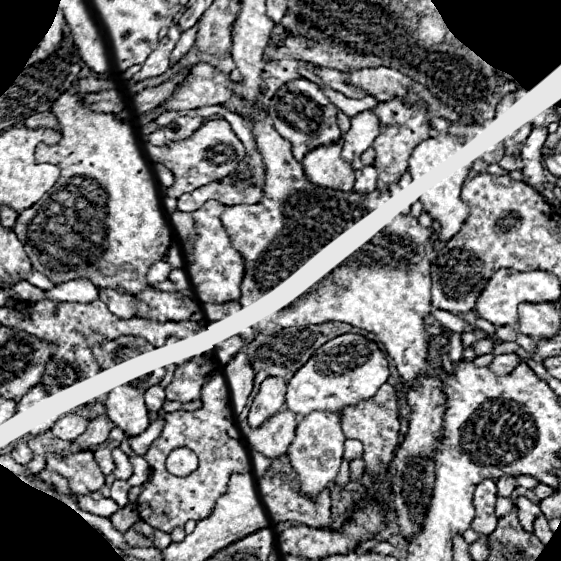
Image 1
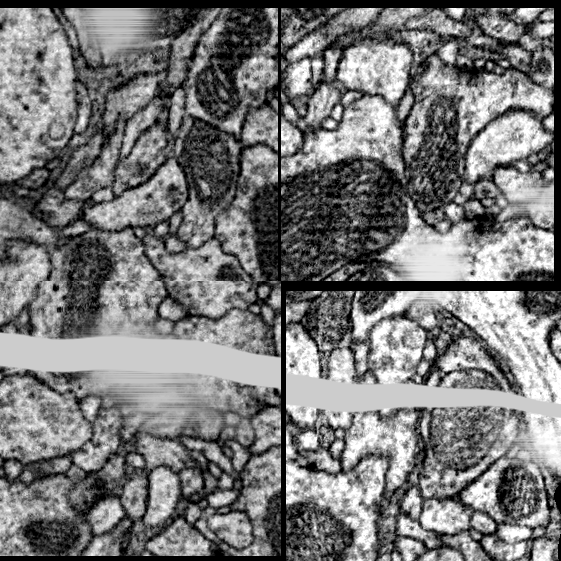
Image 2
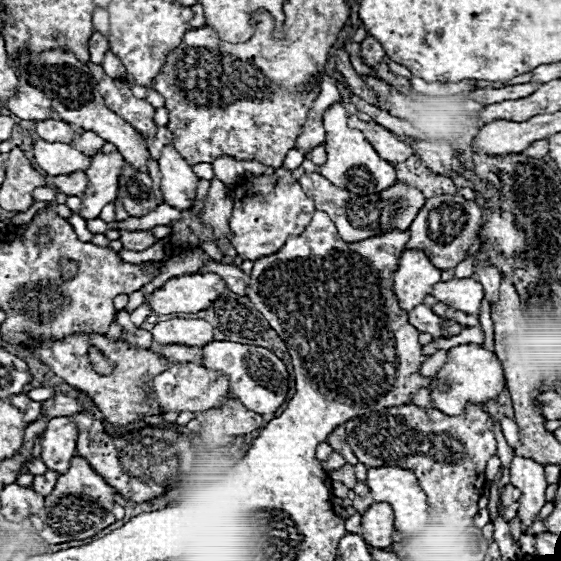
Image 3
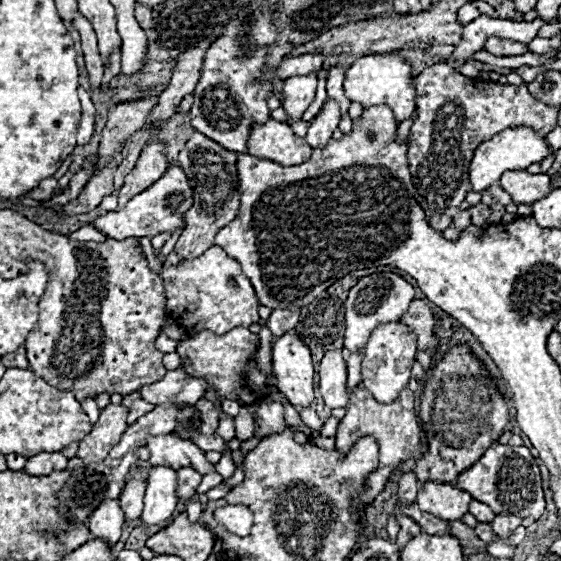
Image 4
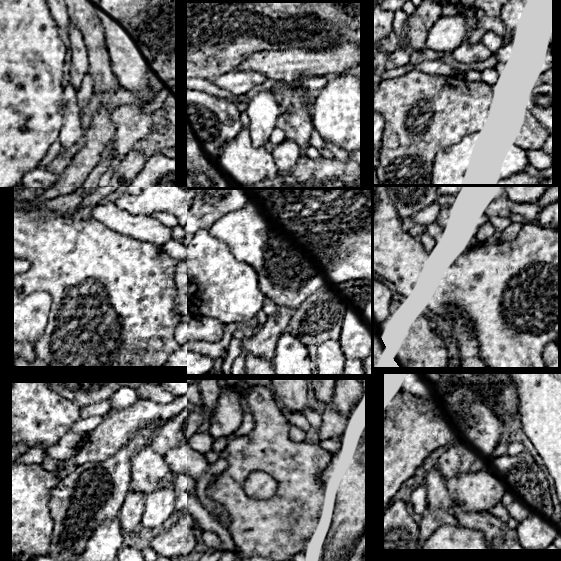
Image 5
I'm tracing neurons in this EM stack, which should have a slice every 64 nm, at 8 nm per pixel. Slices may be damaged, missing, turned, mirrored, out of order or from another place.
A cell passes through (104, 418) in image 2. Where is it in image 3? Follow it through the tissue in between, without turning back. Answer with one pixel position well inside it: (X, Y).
(117, 96)

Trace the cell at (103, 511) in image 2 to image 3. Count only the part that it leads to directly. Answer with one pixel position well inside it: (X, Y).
(30, 103)

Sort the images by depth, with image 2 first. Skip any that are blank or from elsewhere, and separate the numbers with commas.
2, 4, 3, 5, 1

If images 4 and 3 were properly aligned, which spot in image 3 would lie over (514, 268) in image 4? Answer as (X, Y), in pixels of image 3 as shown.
(293, 514)

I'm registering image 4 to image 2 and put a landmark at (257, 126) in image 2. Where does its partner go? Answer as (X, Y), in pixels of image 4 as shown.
(259, 136)

